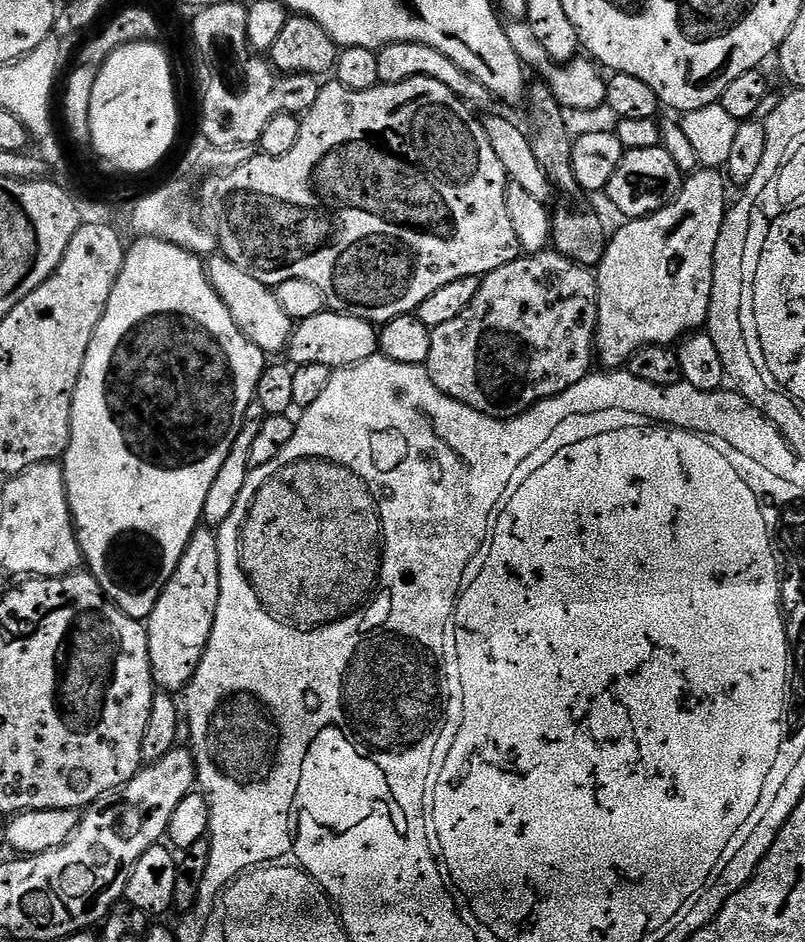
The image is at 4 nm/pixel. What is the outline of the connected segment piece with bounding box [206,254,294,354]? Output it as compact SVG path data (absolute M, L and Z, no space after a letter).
M216 254L212 261L209 259L206 267L208 280L222 302L226 302L226 310L230 310L234 322L238 322L238 330L242 330L242 334L246 334L246 338L250 338L250 342L254 342L258 350L266 354L283 353L292 338L294 321L290 314L286 314L286 310L282 310L275 291L269 285L258 282L258 278L246 274L246 270L242 270L222 254Z

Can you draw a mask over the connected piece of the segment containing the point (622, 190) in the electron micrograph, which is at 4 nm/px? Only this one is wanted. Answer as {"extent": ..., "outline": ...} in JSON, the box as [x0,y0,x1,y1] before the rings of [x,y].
{"extent":[606,146,682,220],"outline":[[[661,146],[646,150],[627,150],[624,153],[618,170],[614,170],[614,178],[610,178],[606,189],[606,197],[628,220],[641,220],[644,216],[652,216],[675,200],[682,187],[681,172],[674,164],[674,158]]]}

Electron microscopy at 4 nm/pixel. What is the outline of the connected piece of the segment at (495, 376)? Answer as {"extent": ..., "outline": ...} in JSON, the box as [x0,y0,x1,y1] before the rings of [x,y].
{"extent":[426,250,597,420],"outline":[[[555,250],[522,254],[514,262],[510,262],[506,266],[498,266],[498,270],[484,275],[478,294],[474,294],[474,302],[470,302],[470,306],[466,306],[466,310],[462,310],[462,314],[458,314],[458,318],[453,318],[452,321],[445,322],[443,326],[432,329],[430,358],[426,367],[434,386],[438,386],[438,390],[442,390],[442,394],[446,394],[482,414],[493,416],[495,420],[512,420],[515,416],[521,416],[523,412],[534,407],[535,404],[539,404],[541,400],[549,400],[551,396],[557,396],[570,390],[570,386],[582,382],[593,371],[592,360],[594,364],[597,314],[596,278],[593,269],[585,268],[583,264],[576,264]]]}

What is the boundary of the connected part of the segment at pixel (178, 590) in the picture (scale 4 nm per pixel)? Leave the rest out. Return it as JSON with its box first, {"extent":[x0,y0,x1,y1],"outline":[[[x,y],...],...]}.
{"extent":[146,526,219,694],"outline":[[[201,526],[192,535],[192,541],[186,546],[176,572],[170,578],[170,582],[166,582],[154,610],[146,621],[152,683],[157,689],[168,694],[180,694],[187,689],[210,642],[210,634],[216,621],[219,593],[218,536],[211,527]]]}

